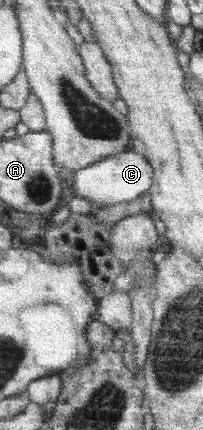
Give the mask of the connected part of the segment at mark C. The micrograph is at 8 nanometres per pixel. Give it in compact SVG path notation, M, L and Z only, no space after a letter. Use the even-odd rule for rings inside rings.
M135 150L109 156L98 164L78 170L74 174L76 195L93 201L97 207L115 206L141 199L151 191L155 182L155 166L148 156Z

